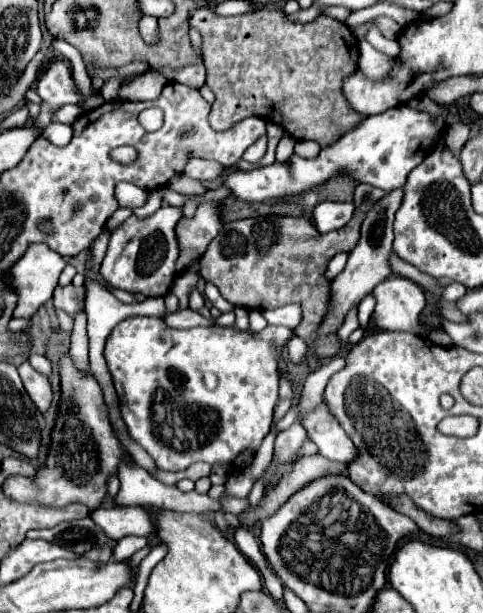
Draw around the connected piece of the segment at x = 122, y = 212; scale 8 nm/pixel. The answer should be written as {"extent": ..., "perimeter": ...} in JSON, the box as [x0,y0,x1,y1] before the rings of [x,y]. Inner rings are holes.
{"extent":[108,207,132,231],"perimeter":[[[118,207],[114,213],[112,213],[112,217],[108,219],[108,227],[110,227],[110,231],[112,229],[116,229],[126,217],[130,217],[132,215],[132,209],[128,209],[128,207]]]}

